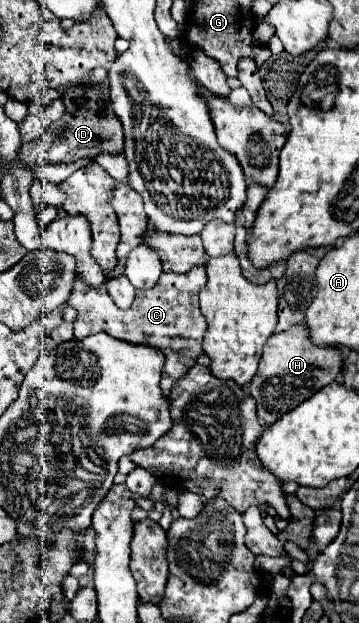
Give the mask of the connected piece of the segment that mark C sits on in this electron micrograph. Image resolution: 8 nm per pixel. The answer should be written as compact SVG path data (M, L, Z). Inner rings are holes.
M204 266L194 268L188 274L162 274L158 284L150 290L138 292L136 300L128 310L120 310L106 292L106 284L88 286L84 280L76 280L68 304L78 312L74 320L74 338L86 338L96 332L104 332L124 342L146 344L160 350L166 356L166 370L162 378L162 394L170 402L172 384L180 380L194 364L196 358L204 354L202 340L206 334L206 320L198 308L198 294L206 286L206 270ZM190 314L190 332L186 328L186 320Z

